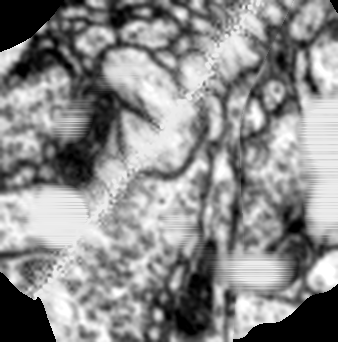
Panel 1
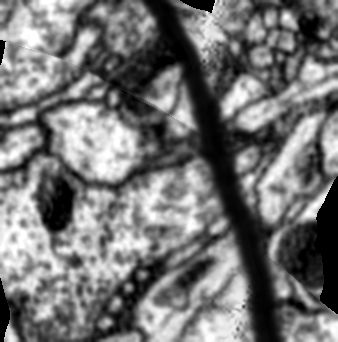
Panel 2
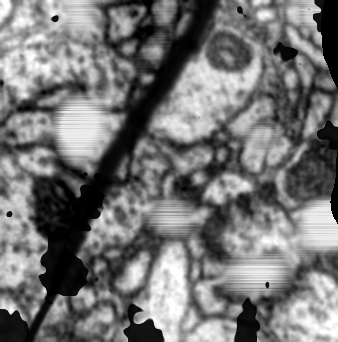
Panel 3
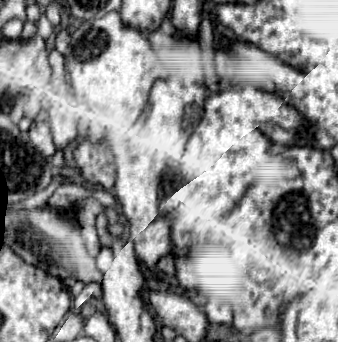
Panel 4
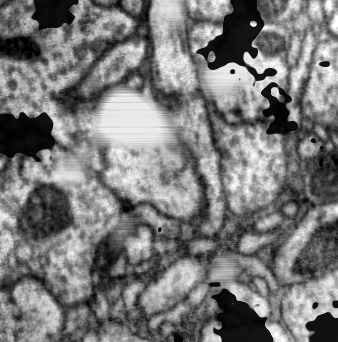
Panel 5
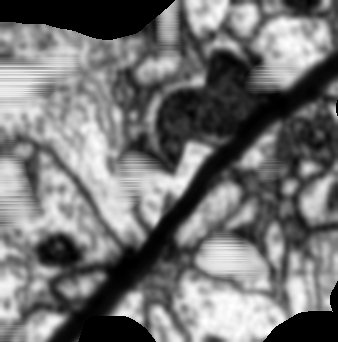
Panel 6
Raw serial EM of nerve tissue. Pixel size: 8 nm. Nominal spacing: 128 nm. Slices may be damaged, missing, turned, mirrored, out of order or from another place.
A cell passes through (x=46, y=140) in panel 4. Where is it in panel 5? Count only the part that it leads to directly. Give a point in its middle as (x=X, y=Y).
(x=310, y=147)

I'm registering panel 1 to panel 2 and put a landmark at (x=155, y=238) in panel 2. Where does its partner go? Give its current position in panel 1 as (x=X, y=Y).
(x=167, y=248)

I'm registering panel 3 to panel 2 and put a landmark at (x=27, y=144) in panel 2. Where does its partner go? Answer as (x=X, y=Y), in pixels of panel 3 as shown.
(x=9, y=139)

